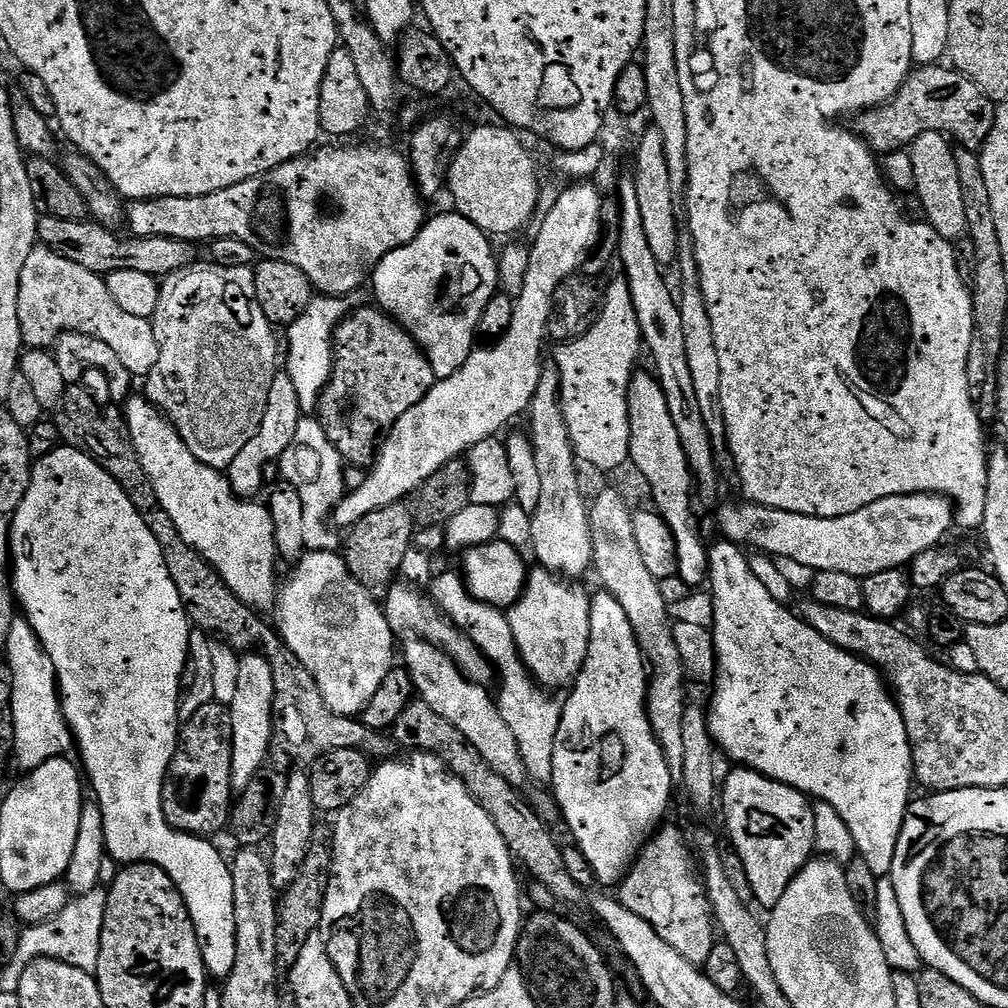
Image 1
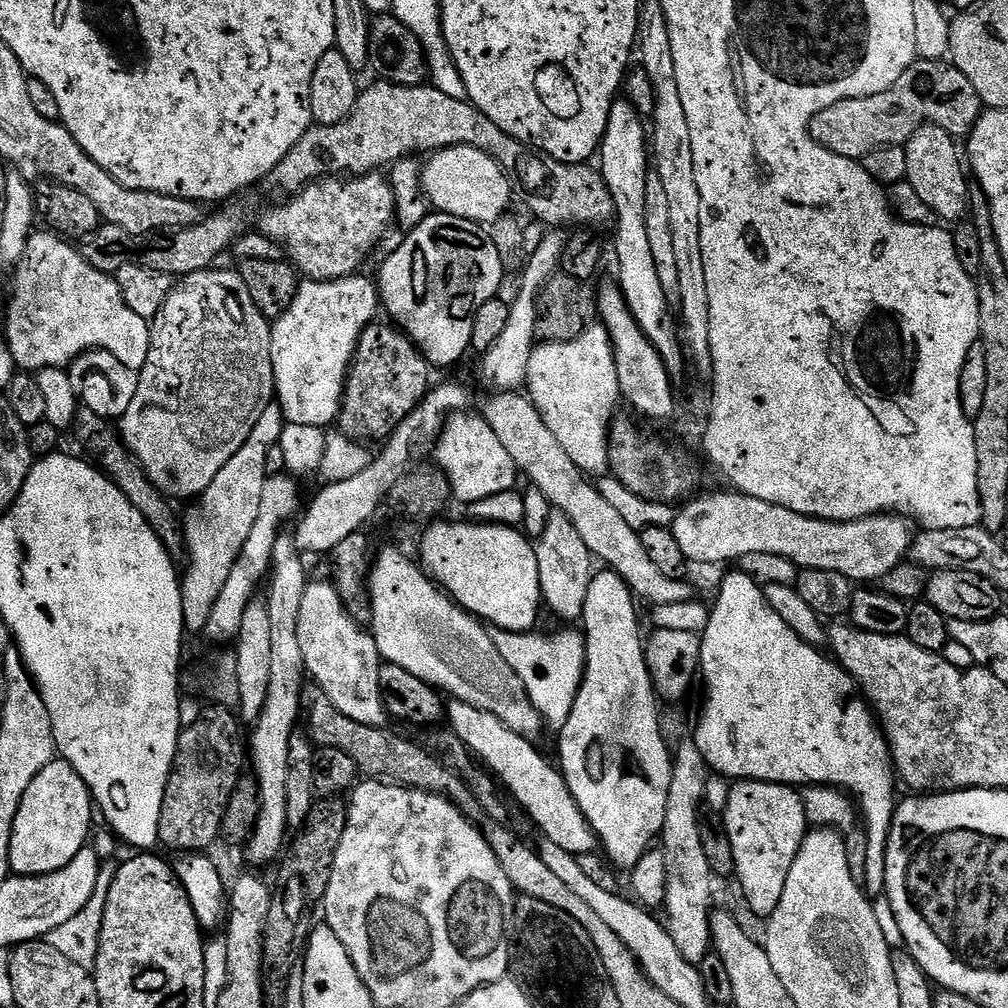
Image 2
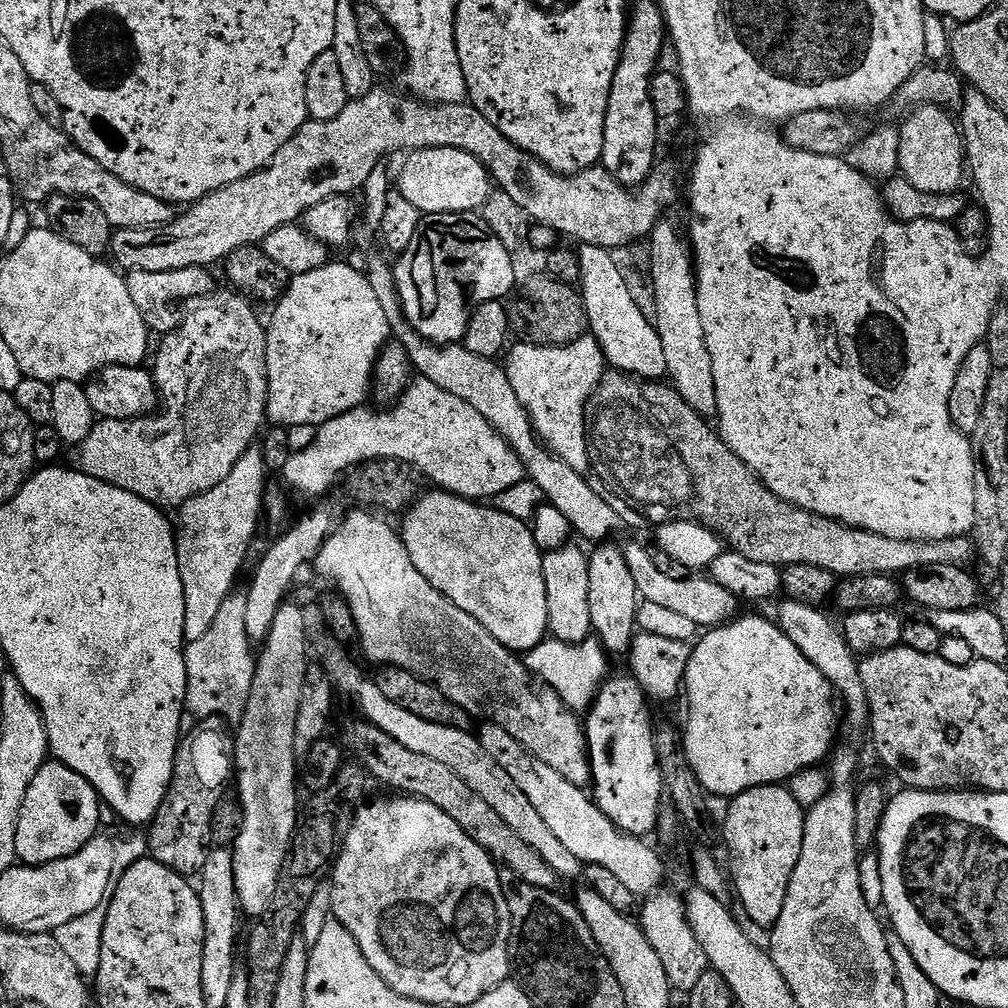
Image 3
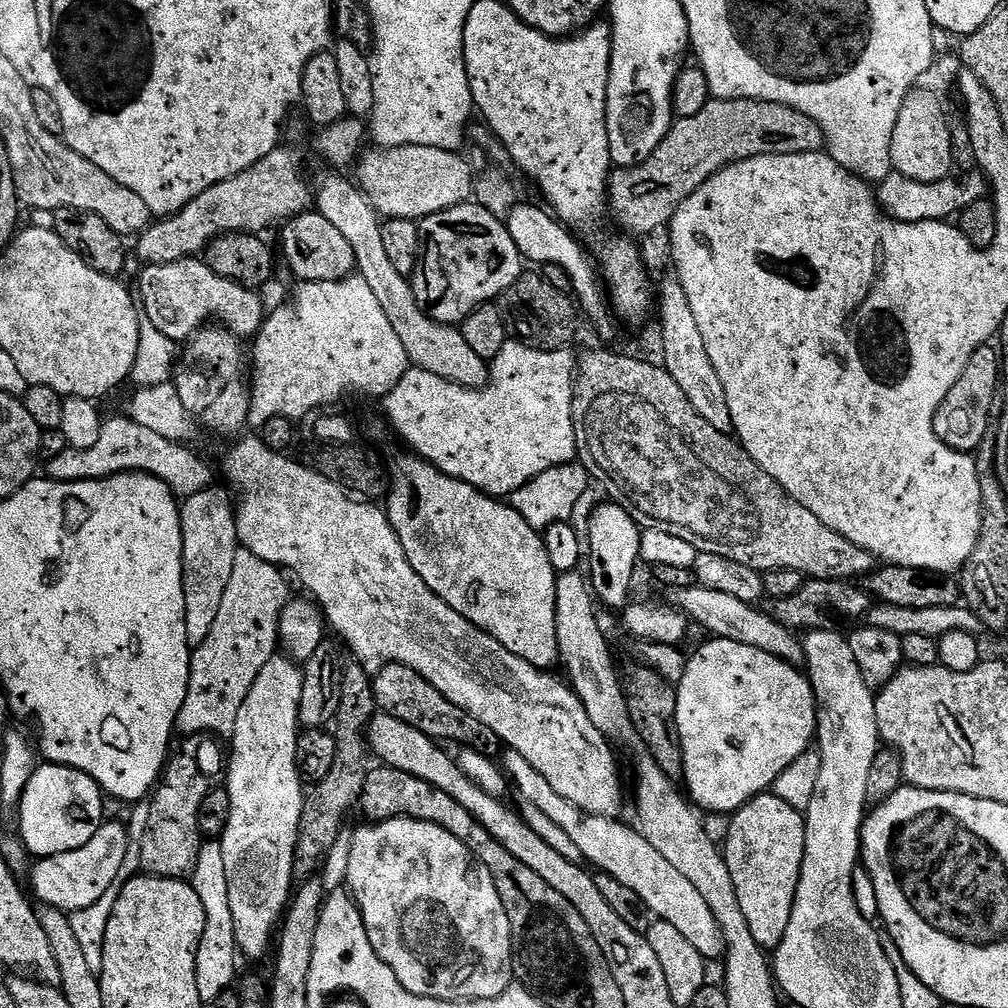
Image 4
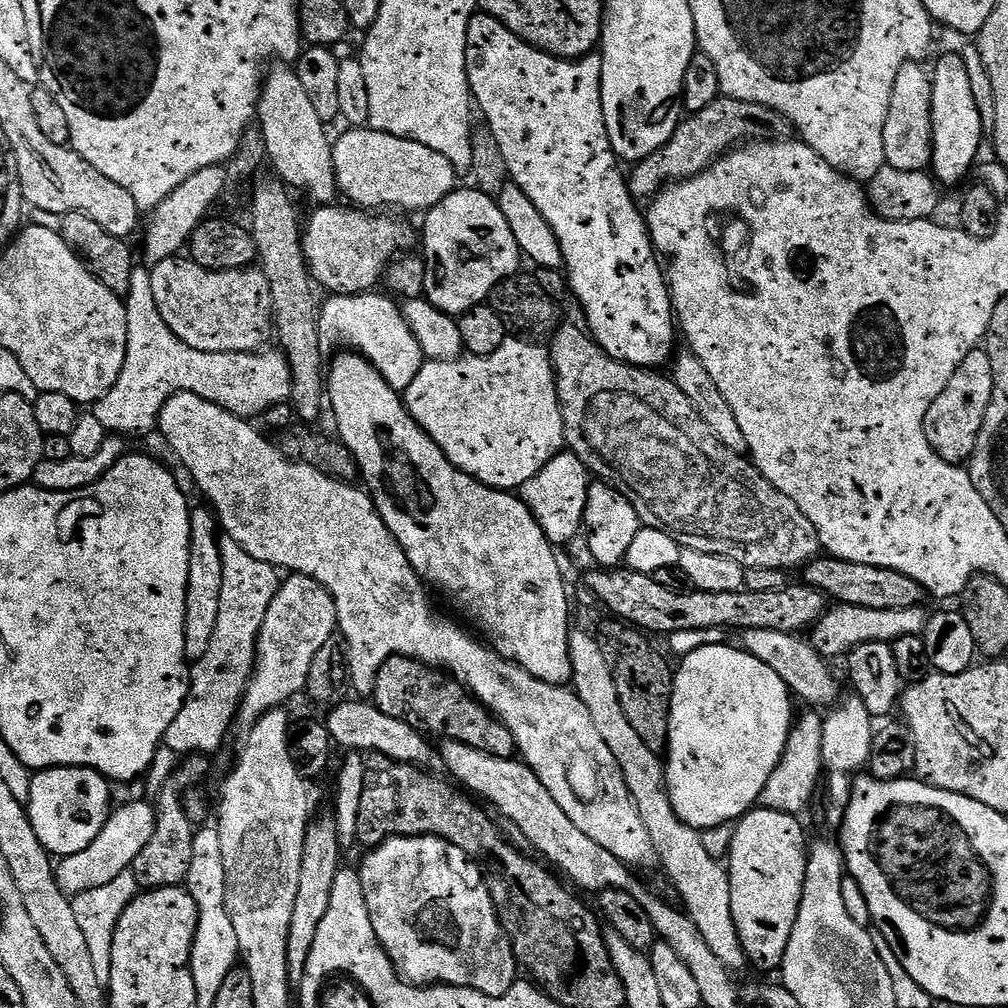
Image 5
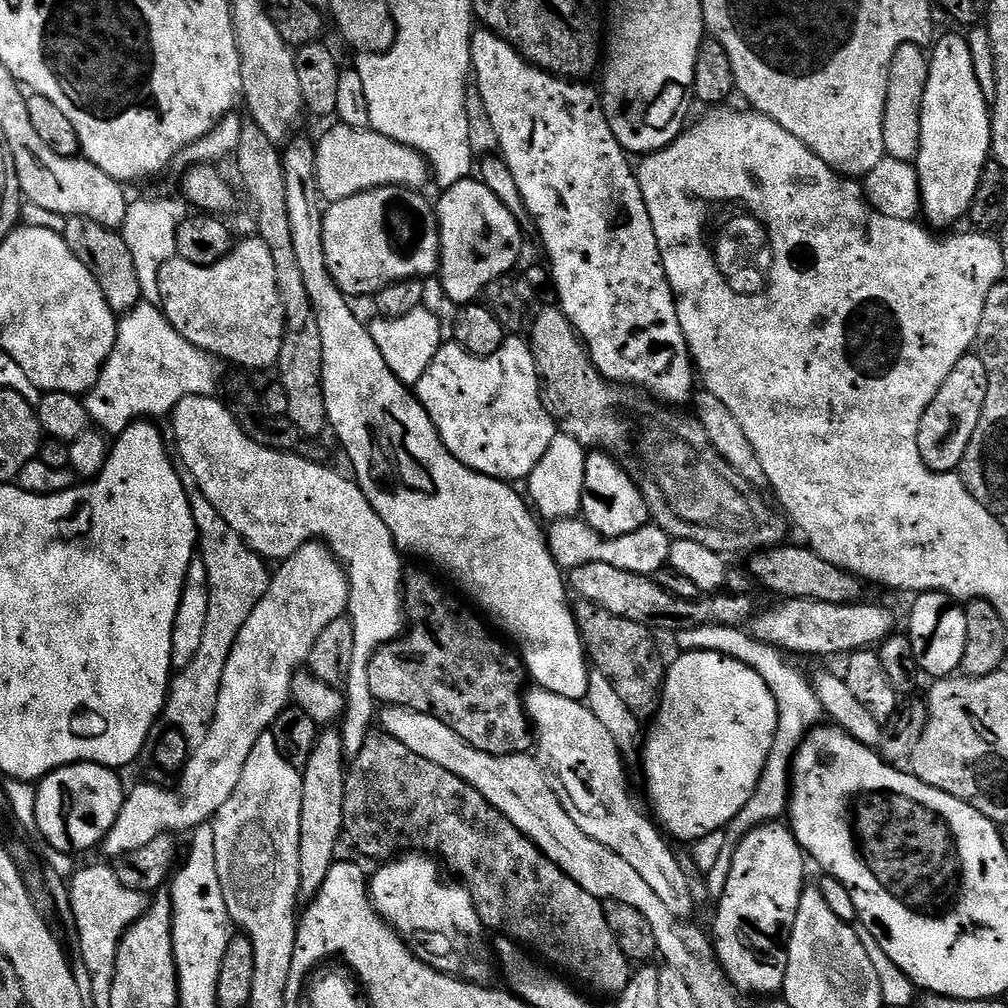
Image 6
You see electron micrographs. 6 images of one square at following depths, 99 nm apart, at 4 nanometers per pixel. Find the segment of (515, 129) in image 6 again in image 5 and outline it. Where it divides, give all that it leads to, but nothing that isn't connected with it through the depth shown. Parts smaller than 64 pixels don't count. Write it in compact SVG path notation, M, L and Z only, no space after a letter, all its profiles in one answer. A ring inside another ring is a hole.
M476 14L473 15L470 26L466 30L466 74L468 75L468 85L472 88L475 107L479 111L480 108L484 111L484 116L488 119L485 120L486 127L492 131L494 138L498 138L498 146L502 150L502 158L506 158L511 183L517 184L522 190L522 194L526 194L526 198L530 198L530 202L534 202L534 206L538 206L538 214L542 214L542 218L546 218L546 222L550 222L550 230L554 230L554 234L558 238L564 255L564 268L571 295L584 307L584 316L588 319L586 328L592 339L602 350L606 350L606 354L610 354L610 358L623 364L633 364L639 368L653 370L659 369L661 367L659 364L666 363L665 365L667 365L673 359L678 348L676 345L678 324L672 311L672 293L668 287L665 269L663 267L660 269L660 264L656 261L658 253L648 234L645 213L636 197L628 189L625 173L620 173L622 164L608 137L606 122L602 114L602 90L600 89L602 62L599 55L589 54L578 60L562 60L558 56L551 56L548 52L530 46L525 40L518 38L518 34L506 30L506 26L502 26L502 22L498 22L492 16Z

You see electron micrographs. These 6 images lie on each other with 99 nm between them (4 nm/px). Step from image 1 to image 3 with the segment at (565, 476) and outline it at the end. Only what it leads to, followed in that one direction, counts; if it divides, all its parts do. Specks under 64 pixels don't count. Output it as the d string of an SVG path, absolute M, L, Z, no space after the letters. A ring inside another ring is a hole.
M569 542L564 547L556 549L553 552L544 553L542 562L542 578L546 578L546 610L548 611L548 630L555 639L566 642L567 644L578 644L583 642L588 636L593 635L592 619L590 618L590 570L588 569L588 556L580 548L575 548L575 543Z

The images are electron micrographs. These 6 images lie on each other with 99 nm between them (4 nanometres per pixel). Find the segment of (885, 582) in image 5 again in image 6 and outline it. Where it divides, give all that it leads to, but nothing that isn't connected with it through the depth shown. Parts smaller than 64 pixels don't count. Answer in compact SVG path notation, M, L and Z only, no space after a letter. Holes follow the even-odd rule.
M785 543L779 548L765 548L763 552L755 553L746 565L753 581L760 584L768 592L773 592L776 598L790 600L817 600L831 604L854 604L861 599L861 581L851 576L846 570L834 566L834 562L826 562L814 549L807 546Z

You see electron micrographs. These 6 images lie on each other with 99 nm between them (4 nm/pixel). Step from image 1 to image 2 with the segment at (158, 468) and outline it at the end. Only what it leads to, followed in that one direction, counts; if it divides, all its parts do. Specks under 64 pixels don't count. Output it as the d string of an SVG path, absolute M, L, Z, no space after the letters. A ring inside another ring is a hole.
M309 583L302 598L302 610L298 614L298 642L302 645L302 658L309 677L314 679L315 687L321 688L329 701L347 718L354 719L365 726L383 728L389 723L388 711L384 709L384 699L380 689L380 651L371 631L364 628L352 617L353 613L344 604L335 583Z

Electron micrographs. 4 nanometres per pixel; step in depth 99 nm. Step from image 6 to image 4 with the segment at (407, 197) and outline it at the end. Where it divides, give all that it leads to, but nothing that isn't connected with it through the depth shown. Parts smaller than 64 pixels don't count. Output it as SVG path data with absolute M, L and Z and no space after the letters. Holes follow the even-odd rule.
M309 210L302 213L301 216L293 216L283 225L283 228L284 233L280 236L280 248L284 251L284 260L288 263L289 270L297 276L297 281L338 282L339 280L345 280L347 276L356 272L356 259L350 242L346 242L346 237L331 222L326 222L326 218L322 218L320 212Z

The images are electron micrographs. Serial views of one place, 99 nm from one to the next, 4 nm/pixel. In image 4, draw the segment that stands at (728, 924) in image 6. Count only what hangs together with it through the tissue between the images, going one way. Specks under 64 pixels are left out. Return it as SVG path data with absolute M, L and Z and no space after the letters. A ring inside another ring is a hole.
M761 794L731 813L730 817L730 832L722 844L722 851L730 878L734 878L738 906L742 906L742 914L746 914L754 942L765 950L775 950L786 934L786 926L790 926L804 861L806 830L803 815L794 810L794 806L786 806L782 798Z

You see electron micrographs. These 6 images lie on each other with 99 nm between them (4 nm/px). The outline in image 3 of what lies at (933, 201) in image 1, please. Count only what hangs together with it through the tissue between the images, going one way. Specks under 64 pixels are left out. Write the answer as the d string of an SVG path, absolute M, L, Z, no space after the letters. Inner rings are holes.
M924 104L921 108L913 108L907 113L904 125L899 125L898 158L900 159L900 172L903 179L910 182L910 186L918 186L926 194L942 194L947 196L961 187L966 169L966 153L964 151L964 138L962 129L954 119L951 111L939 108L933 104Z

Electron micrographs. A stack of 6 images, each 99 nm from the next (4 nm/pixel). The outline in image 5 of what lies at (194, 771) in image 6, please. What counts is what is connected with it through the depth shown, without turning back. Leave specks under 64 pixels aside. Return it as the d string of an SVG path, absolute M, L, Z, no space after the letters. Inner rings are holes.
M292 574L281 583L276 591L274 602L270 602L270 610L266 610L266 622L262 622L260 633L256 639L256 664L252 668L252 677L248 679L248 687L244 689L244 701L240 704L239 723L251 726L275 708L287 705L291 696L296 696L308 687L310 666L314 666L314 654L322 650L337 635L336 607L332 596L312 576ZM132 800L119 808L120 805L109 815L106 826L102 826L98 838L94 838L94 842L90 842L86 850L78 850L78 854L65 856L55 865L58 886L69 897L94 890L98 886L106 886L106 882L118 878L118 874L129 871L134 858L138 858L146 842L150 842L150 834L154 834L156 825L155 807L144 800Z

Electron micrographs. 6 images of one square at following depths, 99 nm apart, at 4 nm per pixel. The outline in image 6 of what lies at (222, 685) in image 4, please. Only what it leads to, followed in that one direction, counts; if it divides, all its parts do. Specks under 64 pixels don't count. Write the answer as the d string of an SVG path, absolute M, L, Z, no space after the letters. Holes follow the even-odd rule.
M186 467L179 469L182 486L188 495L188 501L194 514L198 533L198 556L204 561L210 586L210 615L206 620L206 634L202 636L202 650L173 679L168 694L168 703L164 705L164 716L173 729L179 729L182 737L192 750L206 742L206 734L214 722L218 710L218 694L222 686L222 674L226 662L234 650L234 642L246 626L246 618L258 606L266 594L270 579L270 568L264 557L249 548L248 543L210 506L210 502L200 493L194 474ZM268 568L269 572L268 572Z

